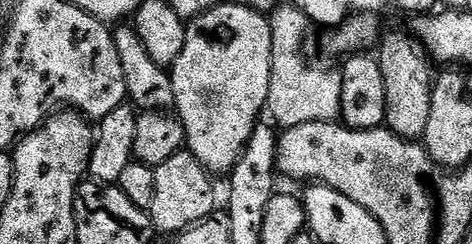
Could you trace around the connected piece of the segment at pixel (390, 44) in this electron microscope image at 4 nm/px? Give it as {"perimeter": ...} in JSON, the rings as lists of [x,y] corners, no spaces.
{"perimeter":[[[386,32],[379,42],[379,60],[383,71],[383,87],[387,90],[387,111],[384,128],[407,141],[424,138],[427,131],[427,119],[431,116],[431,95],[435,73],[429,70],[431,58],[424,45],[412,32]]]}

